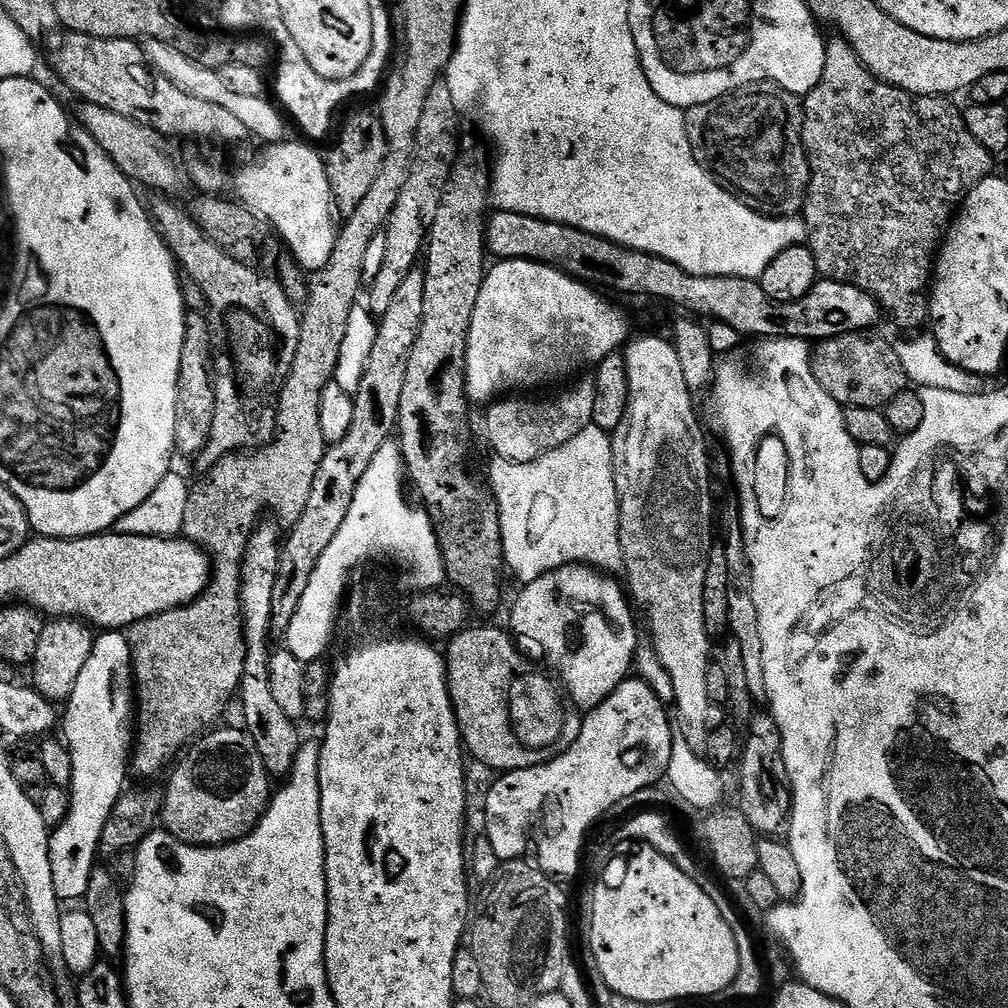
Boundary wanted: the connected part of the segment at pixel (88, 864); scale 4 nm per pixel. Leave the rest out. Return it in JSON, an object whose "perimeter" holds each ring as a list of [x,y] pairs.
{"perimeter":[[[104,630],[93,639],[90,658],[86,658],[86,666],[82,666],[82,674],[78,674],[78,686],[74,686],[74,694],[66,701],[65,708],[68,709],[62,712],[62,736],[70,750],[74,778],[68,816],[57,828],[51,829],[48,845],[50,870],[54,873],[54,890],[58,890],[58,898],[61,902],[80,902],[86,894],[86,886],[90,886],[90,874],[98,866],[102,830],[125,791],[124,779],[130,776],[130,749],[134,744],[134,677],[130,646],[123,631]]]}

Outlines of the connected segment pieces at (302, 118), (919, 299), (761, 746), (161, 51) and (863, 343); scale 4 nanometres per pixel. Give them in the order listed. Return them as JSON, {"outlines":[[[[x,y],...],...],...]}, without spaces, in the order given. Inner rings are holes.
{"outlines":[[[[391,11],[376,12],[376,20],[371,22],[374,28],[372,35],[370,54],[366,62],[350,78],[340,81],[322,78],[316,70],[304,72],[304,80],[296,80],[296,84],[274,84],[274,92],[282,100],[281,105],[295,118],[297,124],[307,135],[307,139],[317,142],[327,136],[331,126],[336,108],[341,99],[348,99],[358,94],[372,94],[377,90],[372,84],[381,85],[385,77],[388,65],[388,58],[392,50],[392,34],[394,34],[394,24],[384,24],[384,16]]],[[[836,34],[833,35],[833,40],[829,39],[824,45],[824,65],[822,66],[822,78],[818,82],[818,86],[814,86],[814,90],[809,92],[807,96],[803,97],[802,103],[804,106],[804,125],[802,126],[802,142],[804,143],[804,153],[808,156],[808,165],[812,171],[812,177],[808,183],[808,199],[804,201],[804,207],[802,209],[802,219],[804,225],[808,227],[808,242],[807,247],[812,249],[814,258],[816,259],[816,271],[825,280],[837,280],[843,284],[849,284],[850,286],[858,286],[862,290],[866,290],[866,294],[870,294],[879,302],[881,309],[897,324],[900,328],[905,328],[908,334],[915,333],[917,330],[929,323],[928,318],[928,301],[930,299],[930,281],[934,276],[934,257],[937,255],[938,249],[946,235],[946,229],[951,225],[954,217],[957,215],[958,209],[964,202],[965,196],[968,195],[968,191],[972,189],[978,182],[982,182],[986,177],[993,175],[994,168],[992,168],[992,160],[994,160],[993,153],[986,150],[986,146],[982,146],[982,142],[978,142],[978,138],[974,138],[974,134],[970,134],[970,130],[966,130],[966,122],[964,121],[961,109],[955,108],[951,103],[951,99],[942,96],[915,96],[913,92],[907,92],[901,88],[896,88],[893,84],[888,84],[885,80],[880,80],[872,72],[868,71],[864,67],[864,64],[858,58],[858,54],[855,50],[848,45],[848,41],[843,36]]],[[[764,712],[752,717],[752,721],[746,728],[748,737],[743,737],[742,751],[738,756],[738,769],[740,768],[740,801],[738,807],[740,813],[747,818],[750,826],[764,838],[784,838],[788,834],[788,825],[792,822],[792,785],[788,782],[788,771],[784,761],[782,750],[782,738],[776,725],[776,719]]],[[[145,39],[142,47],[145,61],[156,75],[165,76],[167,80],[174,82],[176,86],[186,90],[188,94],[194,94],[194,98],[202,98],[205,102],[214,102],[217,106],[230,110],[230,114],[234,114],[234,118],[238,118],[238,122],[242,122],[242,126],[246,126],[253,137],[258,136],[264,140],[265,145],[279,144],[285,139],[284,120],[280,117],[281,109],[275,104],[276,109],[263,95],[250,97],[249,95],[231,93],[217,69],[201,68],[190,58],[186,58],[186,54],[182,54],[182,50],[178,50],[173,44],[167,44],[161,40]]],[[[851,332],[845,336],[835,336],[829,340],[821,340],[815,345],[812,353],[812,373],[818,378],[822,390],[830,394],[844,408],[879,408],[891,402],[899,393],[909,387],[910,381],[903,369],[902,362],[892,344],[879,340],[876,334]]]]}

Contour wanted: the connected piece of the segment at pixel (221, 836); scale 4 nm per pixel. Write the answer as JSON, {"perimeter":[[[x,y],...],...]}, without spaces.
{"perimeter":[[[240,726],[219,728],[197,739],[179,757],[168,789],[162,792],[163,831],[183,844],[201,848],[233,844],[256,829],[270,803],[270,777],[254,738]]]}

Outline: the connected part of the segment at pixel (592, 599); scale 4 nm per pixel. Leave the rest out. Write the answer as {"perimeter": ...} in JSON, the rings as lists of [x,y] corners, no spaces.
{"perimeter":[[[567,564],[553,572],[542,574],[542,578],[523,585],[519,590],[520,597],[512,608],[511,631],[521,641],[529,640],[532,644],[540,644],[545,658],[548,659],[547,667],[555,673],[558,680],[560,675],[559,683],[566,689],[567,699],[571,703],[573,700],[583,710],[597,708],[623,680],[629,679],[634,668],[638,641],[636,620],[632,617],[633,605],[621,581],[619,584],[616,578],[589,568],[587,564]]]}

